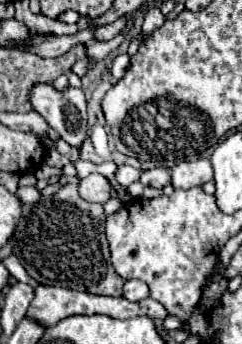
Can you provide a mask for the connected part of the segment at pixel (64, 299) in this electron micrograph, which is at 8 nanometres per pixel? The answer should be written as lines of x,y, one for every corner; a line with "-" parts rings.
37,286
35,288
35,298
31,306
27,308
27,318
35,320
37,324
49,328
55,326
59,320
75,316
75,314
105,314
111,318
133,318
133,316
149,316
149,318
159,318
163,320
167,316
167,310
163,308
161,302
155,302
153,298
145,298
141,302
131,302
123,296
113,298
113,296
99,296
99,294
87,294
87,292
77,292
77,290
67,290
67,288
55,288
55,286

